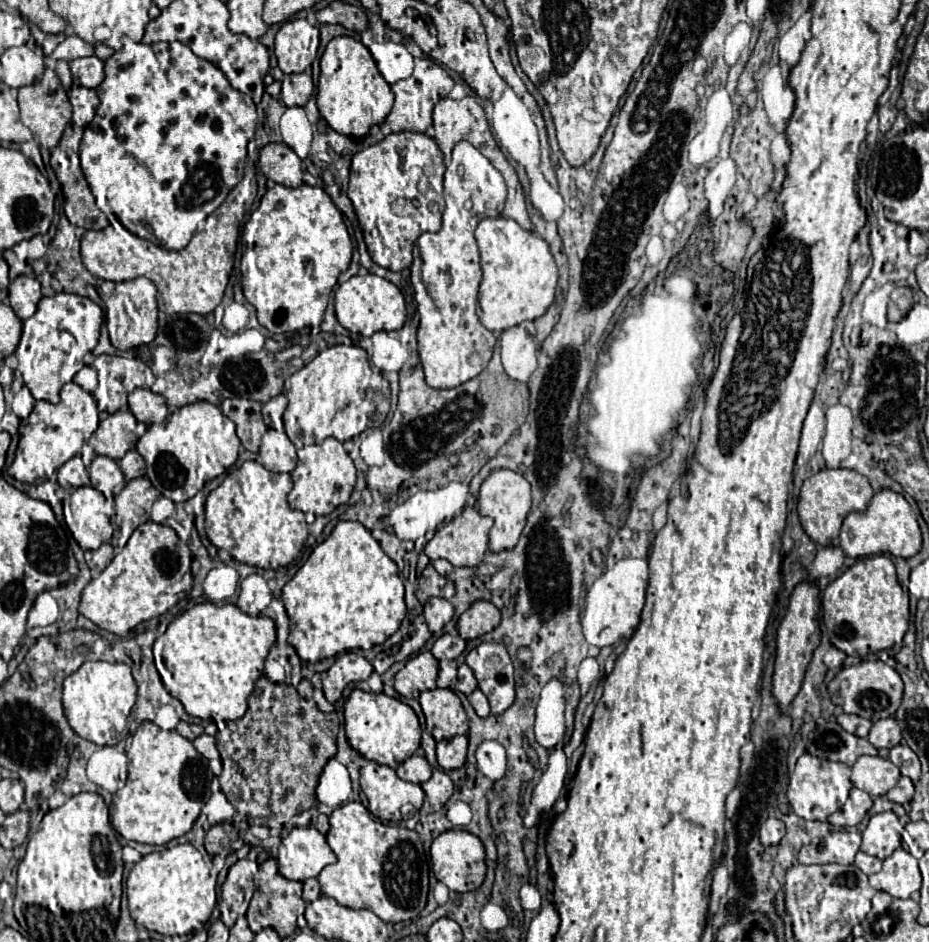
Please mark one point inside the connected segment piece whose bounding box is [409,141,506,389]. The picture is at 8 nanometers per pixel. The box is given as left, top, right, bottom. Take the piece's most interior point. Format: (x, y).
(454, 348)

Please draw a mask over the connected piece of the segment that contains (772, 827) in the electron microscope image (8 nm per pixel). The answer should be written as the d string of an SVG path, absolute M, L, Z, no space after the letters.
M770 817L760 827L760 841L762 841L762 845L778 845L780 839L784 837L784 833L786 833L784 823L780 819L776 819L776 817Z

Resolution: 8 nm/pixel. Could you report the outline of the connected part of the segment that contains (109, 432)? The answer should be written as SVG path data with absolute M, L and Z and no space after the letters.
M120 409L100 421L98 429L92 433L88 443L96 455L106 455L110 459L122 459L132 451L138 439L144 435L146 425L140 423L130 411Z

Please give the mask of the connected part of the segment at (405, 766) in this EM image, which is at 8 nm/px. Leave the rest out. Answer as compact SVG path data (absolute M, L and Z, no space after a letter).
M412 755L410 759L406 759L404 763L398 765L396 773L398 773L398 777L404 779L404 781L422 785L422 783L426 783L426 781L430 779L430 775L432 775L432 767L430 767L430 763L428 763L424 757L420 757L420 755Z

